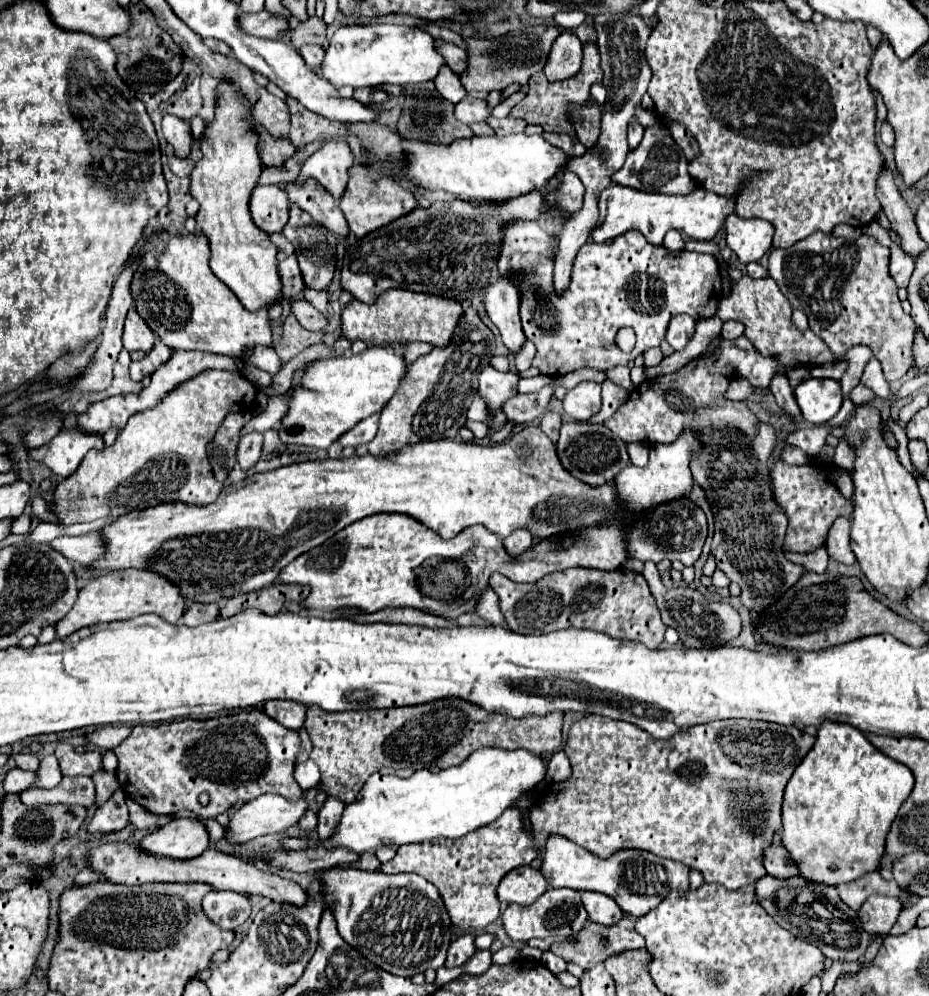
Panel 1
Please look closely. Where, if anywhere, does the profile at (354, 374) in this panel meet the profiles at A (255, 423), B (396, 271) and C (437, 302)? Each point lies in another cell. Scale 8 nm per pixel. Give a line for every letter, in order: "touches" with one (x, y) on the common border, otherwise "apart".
A: touches (283, 415)
B: apart
C: touches (382, 345)

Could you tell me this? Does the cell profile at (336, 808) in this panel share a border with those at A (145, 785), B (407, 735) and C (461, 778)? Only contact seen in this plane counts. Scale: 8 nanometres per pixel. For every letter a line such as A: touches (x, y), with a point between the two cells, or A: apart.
A: apart
B: touches (338, 798)
C: touches (335, 825)

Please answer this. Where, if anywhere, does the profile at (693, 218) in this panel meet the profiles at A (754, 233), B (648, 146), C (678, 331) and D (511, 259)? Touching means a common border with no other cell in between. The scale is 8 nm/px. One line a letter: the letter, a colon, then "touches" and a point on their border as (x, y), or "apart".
A: touches (726, 219)
B: touches (651, 191)
C: apart
D: touches (627, 231)

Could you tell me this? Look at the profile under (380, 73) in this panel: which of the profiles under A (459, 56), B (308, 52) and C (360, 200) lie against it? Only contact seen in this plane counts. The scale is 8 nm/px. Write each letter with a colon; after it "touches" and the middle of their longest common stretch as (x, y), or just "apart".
A: touches (438, 52)
B: touches (321, 59)
C: apart

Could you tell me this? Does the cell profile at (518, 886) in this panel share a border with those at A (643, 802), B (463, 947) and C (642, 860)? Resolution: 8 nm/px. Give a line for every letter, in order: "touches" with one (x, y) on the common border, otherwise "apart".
A: touches (502, 878)
B: apart
C: touches (544, 878)

